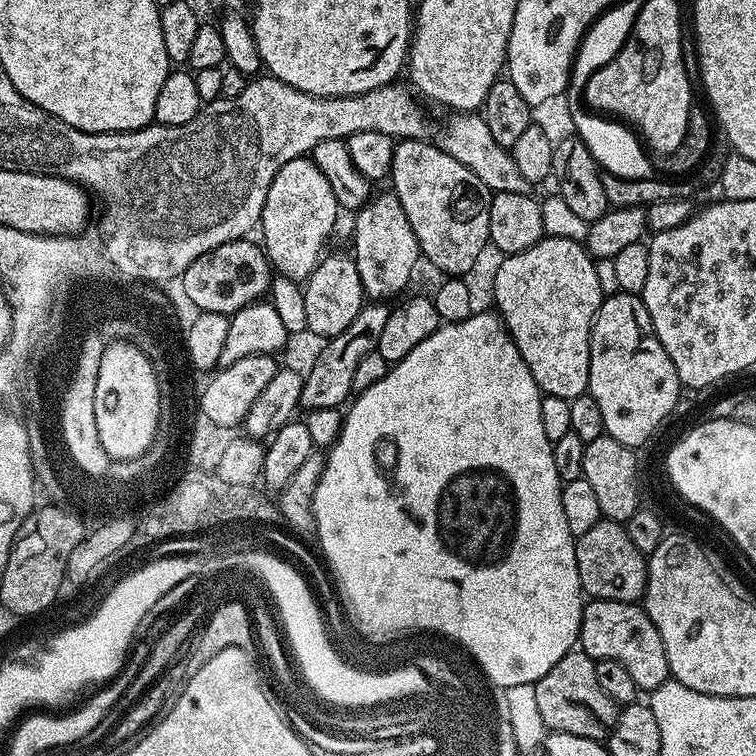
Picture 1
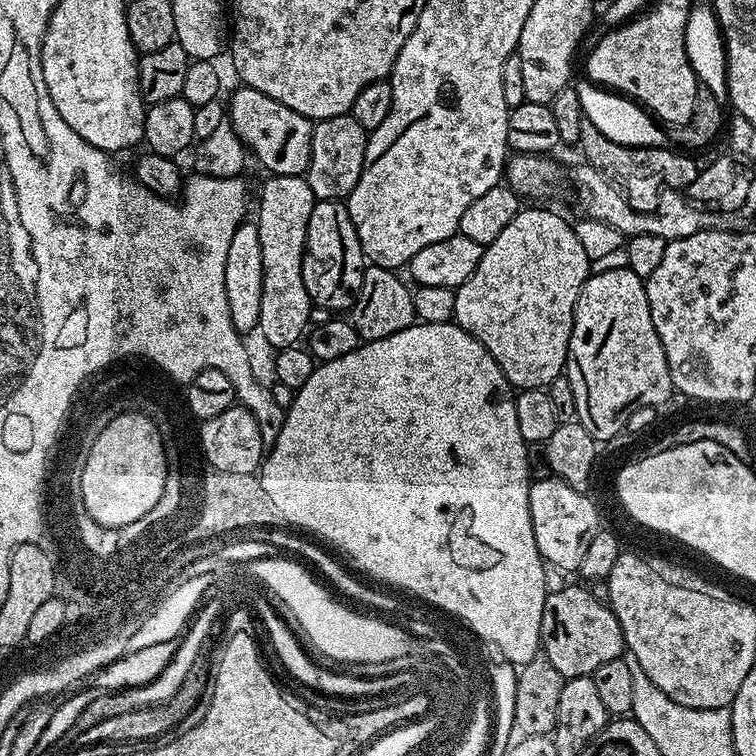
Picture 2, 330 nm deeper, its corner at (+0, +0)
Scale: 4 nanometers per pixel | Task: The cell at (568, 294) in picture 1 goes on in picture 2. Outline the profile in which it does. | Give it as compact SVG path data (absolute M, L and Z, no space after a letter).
M528 206L521 210L510 226L486 245L478 266L464 284L455 289L455 323L486 346L516 390L547 389L554 378L565 371L578 294L590 275L590 261L586 250L582 250L582 242L578 242L575 227L567 224L558 213L544 208L547 207Z

